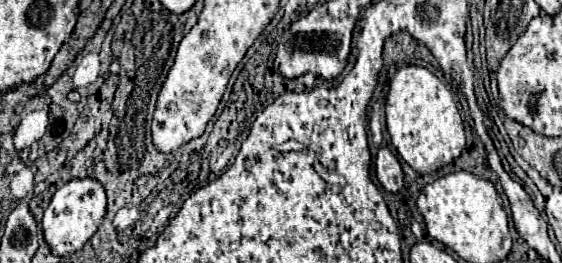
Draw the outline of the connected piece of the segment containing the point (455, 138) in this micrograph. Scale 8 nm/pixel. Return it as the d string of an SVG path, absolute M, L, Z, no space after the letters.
M406 65L396 71L386 97L386 125L398 155L418 173L432 173L464 151L464 125L452 91L424 67Z

